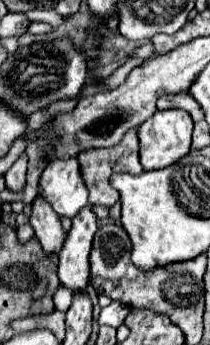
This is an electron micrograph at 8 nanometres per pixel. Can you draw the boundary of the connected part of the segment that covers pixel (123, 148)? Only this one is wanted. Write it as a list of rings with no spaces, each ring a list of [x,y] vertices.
[[[131,129],[123,141],[109,149],[97,149],[97,151],[83,151],[79,161],[81,177],[89,191],[89,203],[91,205],[105,205],[111,207],[117,203],[115,191],[111,191],[109,177],[111,173],[135,173],[139,175],[143,171],[139,163],[139,139],[137,129]]]

